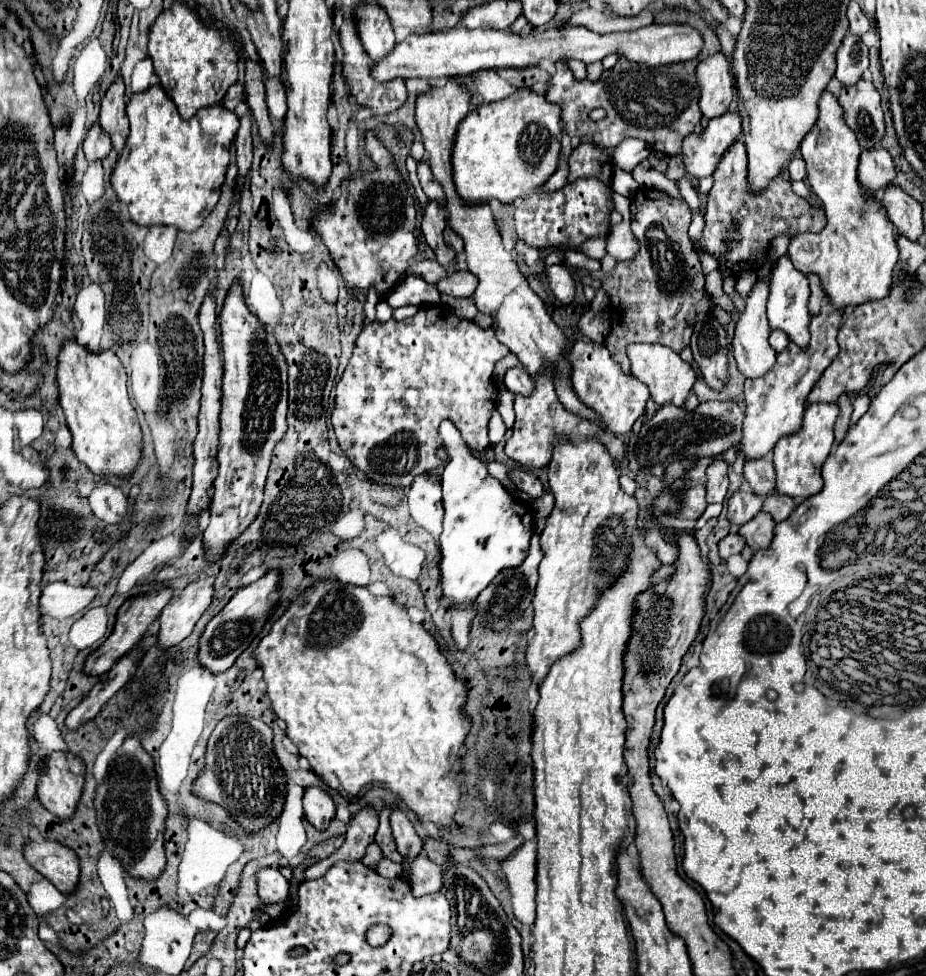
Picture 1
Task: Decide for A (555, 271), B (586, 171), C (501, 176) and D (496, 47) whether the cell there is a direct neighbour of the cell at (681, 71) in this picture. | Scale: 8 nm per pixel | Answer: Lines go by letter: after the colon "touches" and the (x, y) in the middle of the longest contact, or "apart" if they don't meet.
A: apart
B: touches (592, 142)
C: touches (558, 108)
D: touches (675, 62)

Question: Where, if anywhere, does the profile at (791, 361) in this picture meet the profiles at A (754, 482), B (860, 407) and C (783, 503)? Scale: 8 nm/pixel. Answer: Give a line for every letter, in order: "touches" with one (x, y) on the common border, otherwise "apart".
A: touches (757, 458)
B: apart
C: apart

